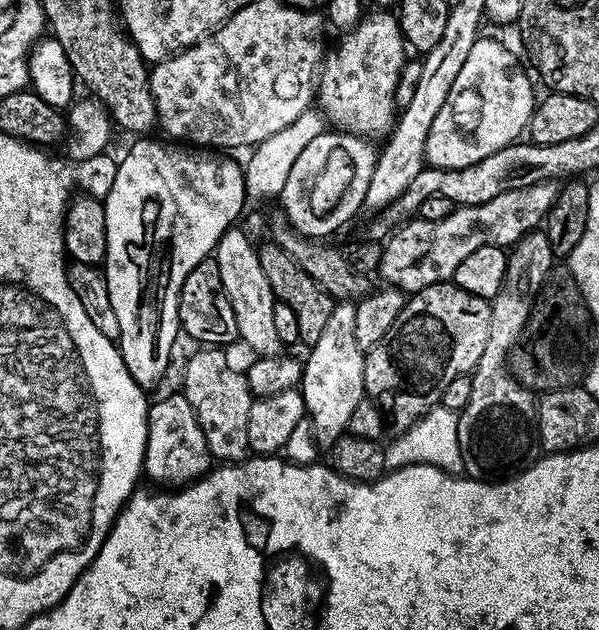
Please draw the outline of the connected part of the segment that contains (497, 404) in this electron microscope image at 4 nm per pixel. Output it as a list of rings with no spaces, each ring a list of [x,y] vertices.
[[[543,231],[526,233],[510,246],[501,291],[490,298],[489,339],[481,359],[470,374],[469,403],[459,413],[457,439],[461,439],[463,473],[468,477],[497,481],[515,476],[534,465],[541,456],[537,432],[537,397],[509,372],[509,358],[531,314],[535,296],[545,283],[557,258]]]

